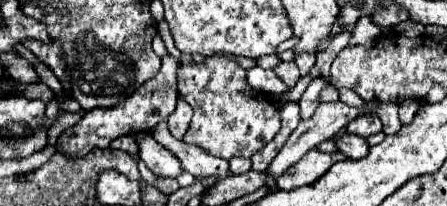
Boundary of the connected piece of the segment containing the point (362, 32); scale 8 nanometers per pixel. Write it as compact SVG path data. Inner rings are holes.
M361 16L361 18L355 22L353 34L351 34L347 46L351 46L351 44L355 46L355 44L371 42L371 40L375 40L379 34L381 34L381 28L377 28L377 26L369 20L369 16Z

